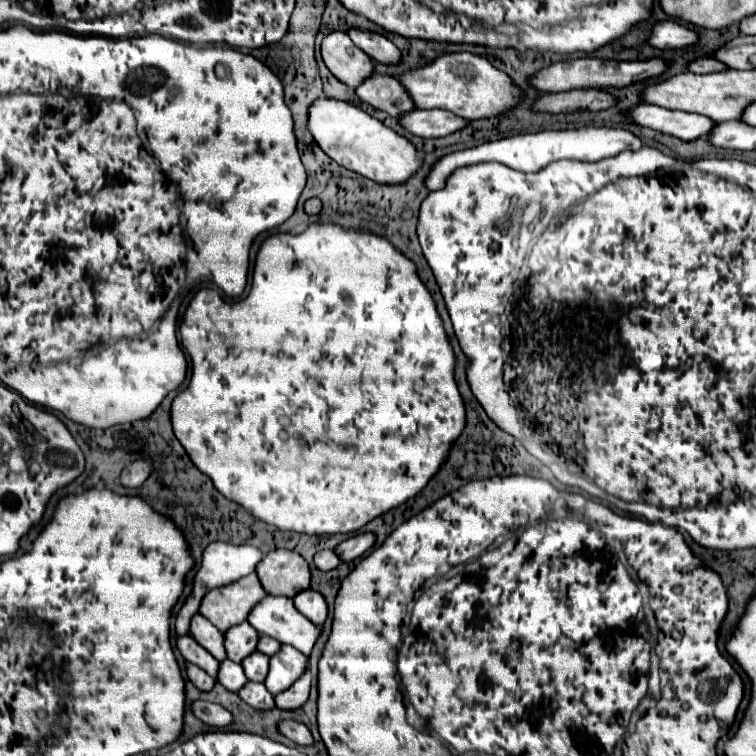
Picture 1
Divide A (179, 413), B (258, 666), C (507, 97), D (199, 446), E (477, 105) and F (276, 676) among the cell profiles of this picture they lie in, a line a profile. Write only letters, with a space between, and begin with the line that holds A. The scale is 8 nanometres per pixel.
A D
B
C E
F

